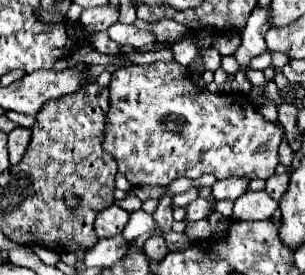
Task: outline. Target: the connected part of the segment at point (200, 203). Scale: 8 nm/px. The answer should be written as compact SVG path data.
M196 198L190 206L186 206L186 222L196 222L196 220L202 220L202 218L208 218L210 212L208 212L208 200L204 198Z

